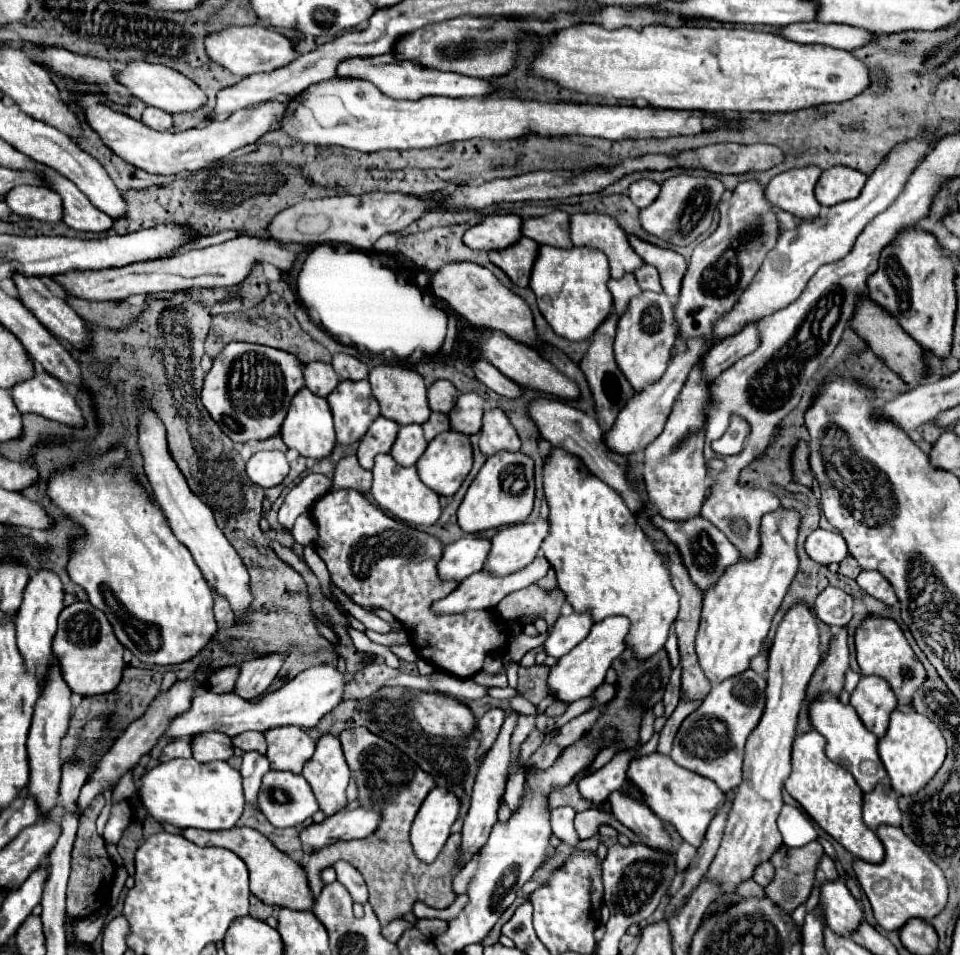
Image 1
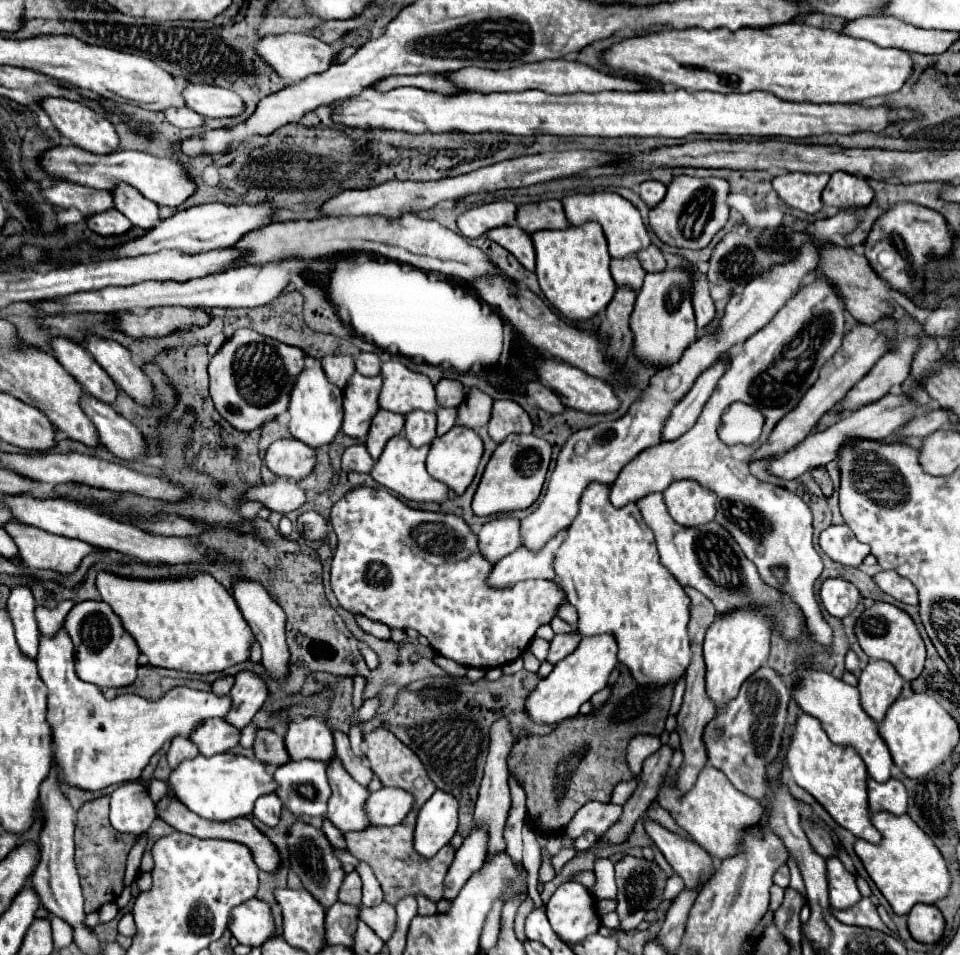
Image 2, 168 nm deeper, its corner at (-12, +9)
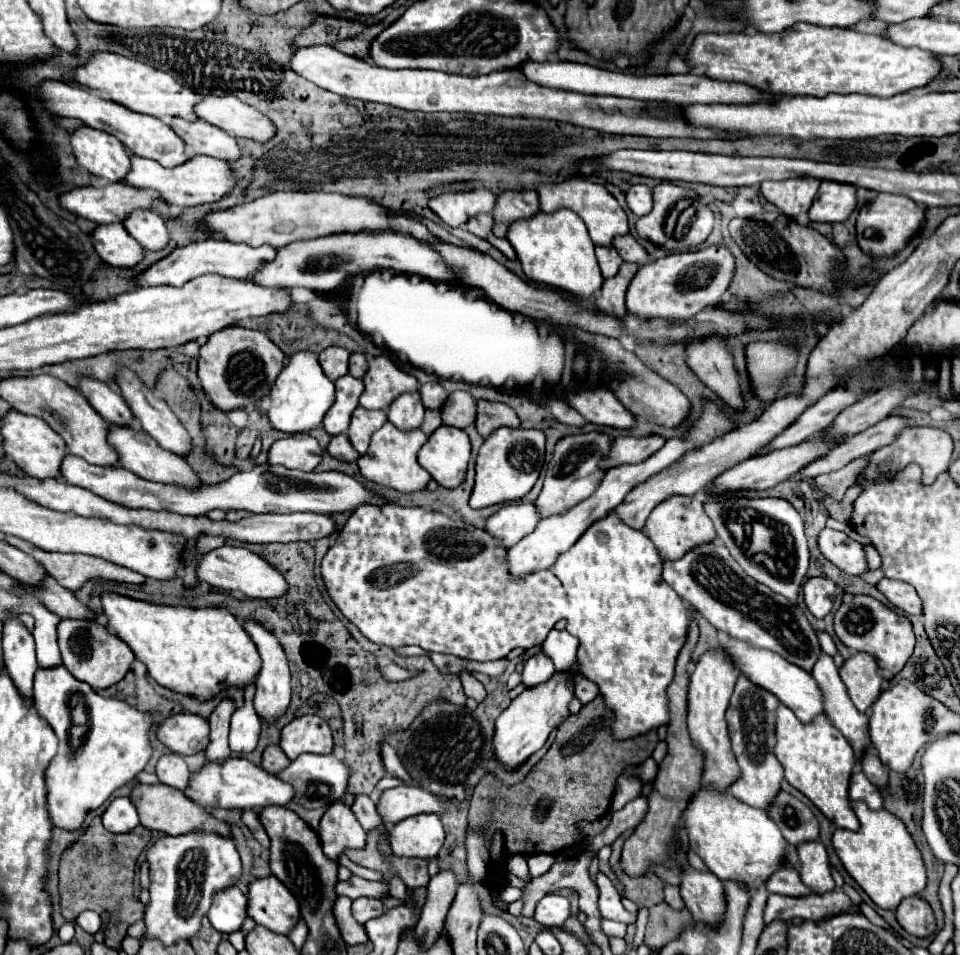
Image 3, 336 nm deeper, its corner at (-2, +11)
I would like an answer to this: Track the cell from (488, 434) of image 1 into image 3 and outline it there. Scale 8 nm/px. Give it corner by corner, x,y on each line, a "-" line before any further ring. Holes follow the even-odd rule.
478,400
478,418
476,418
476,428
478,434
482,438
486,438
490,432
502,428
502,426
510,426
510,428
518,428
520,420
516,416
516,412
500,402
488,402
488,400

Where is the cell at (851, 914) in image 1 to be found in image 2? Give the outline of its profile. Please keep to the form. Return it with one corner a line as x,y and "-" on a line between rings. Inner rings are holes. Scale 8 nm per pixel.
834,856
826,860
828,864
828,888
830,888
830,904
836,910
846,910
860,902
862,894
856,886
856,878
844,868
844,864

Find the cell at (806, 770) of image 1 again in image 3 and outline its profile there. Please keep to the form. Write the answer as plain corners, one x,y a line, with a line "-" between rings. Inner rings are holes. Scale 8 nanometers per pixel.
780,704
776,708
776,746
774,754
784,768
784,778
790,786
800,790
828,820
838,828
858,830
858,818
850,808
848,782
856,762
850,742
832,726
832,722
820,714
812,722
804,724
796,714

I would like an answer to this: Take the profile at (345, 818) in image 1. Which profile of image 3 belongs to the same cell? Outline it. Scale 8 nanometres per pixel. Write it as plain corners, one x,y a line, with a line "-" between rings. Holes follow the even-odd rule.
398,786
384,790
376,808
384,818
384,822
394,822
394,824
416,814
442,816
446,812
444,802
436,794
418,786

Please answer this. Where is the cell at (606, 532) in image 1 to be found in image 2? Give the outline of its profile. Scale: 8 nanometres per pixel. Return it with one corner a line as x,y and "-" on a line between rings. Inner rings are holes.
592,482
582,492
580,510
578,510
574,522
570,524
570,528
566,530
566,538
564,538
562,546
558,548
558,552
556,552
556,564
554,564
556,578
562,582
570,604
576,606
576,610
578,610
578,630
580,630
582,636
594,636
594,634
604,634
604,632
614,634
616,642
618,642
618,662
626,664
630,668
632,676
636,678
636,682
640,682
640,684
658,684
658,686
662,686
666,682
678,682
678,678
682,676
682,672
690,664
690,638
688,638
688,628
686,628
688,626
688,618
690,618
690,598
684,592
684,588
678,584
678,580
660,562
660,556
658,556
658,550
656,550
656,542
654,542
654,534
646,526
646,522
644,522
640,510
636,508
636,504
630,502
630,504
626,504
622,508
614,508
610,504
610,488
612,488
610,484

